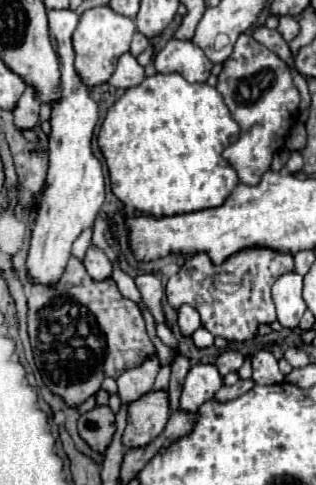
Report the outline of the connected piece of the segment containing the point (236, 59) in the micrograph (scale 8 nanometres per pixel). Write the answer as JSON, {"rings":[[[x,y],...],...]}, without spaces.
{"rings":[[[248,33],[238,37],[232,55],[224,61],[216,89],[222,93],[234,121],[240,125],[240,139],[224,149],[224,157],[232,163],[242,183],[256,185],[270,169],[274,151],[284,143],[296,111],[294,101],[300,101],[300,93],[292,83],[288,65]]]}

